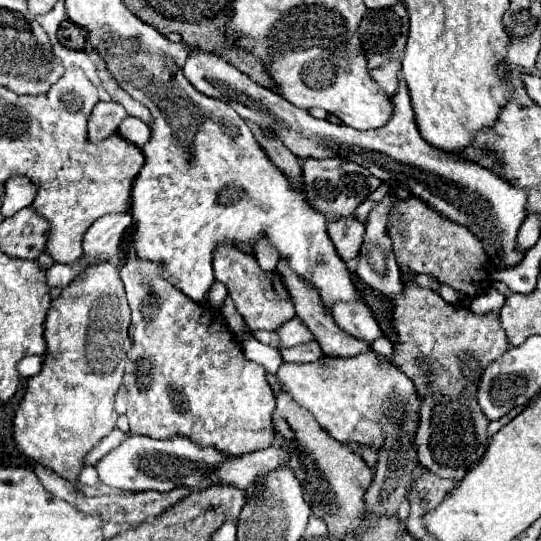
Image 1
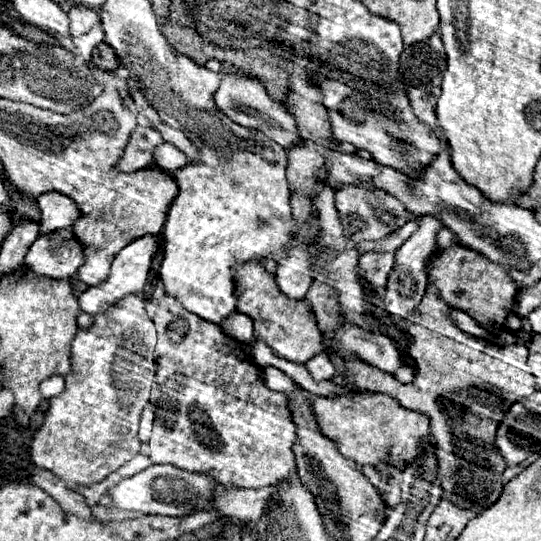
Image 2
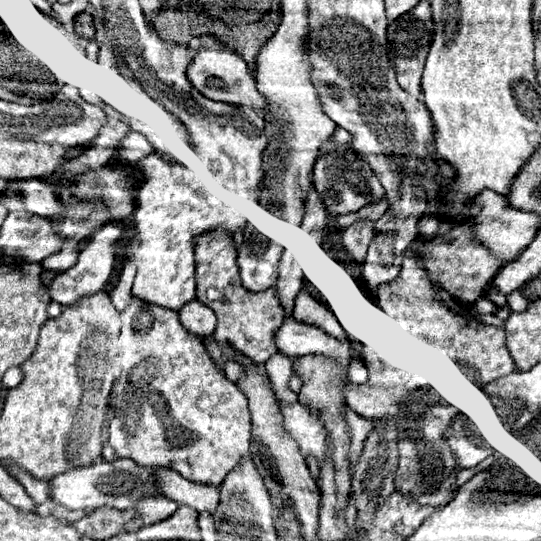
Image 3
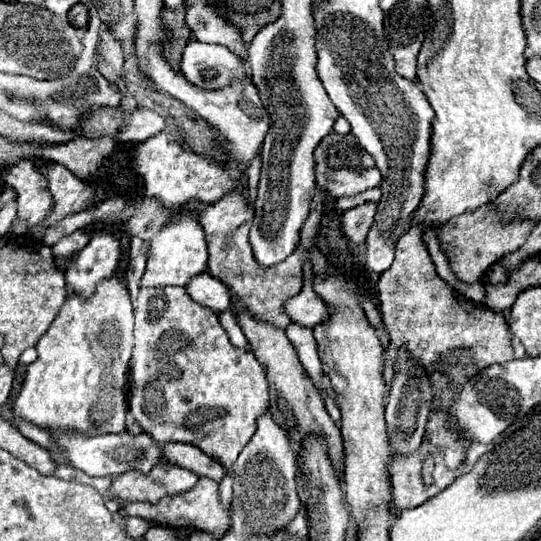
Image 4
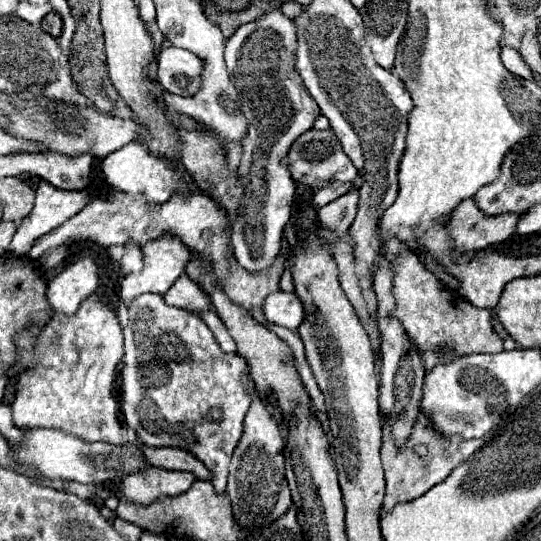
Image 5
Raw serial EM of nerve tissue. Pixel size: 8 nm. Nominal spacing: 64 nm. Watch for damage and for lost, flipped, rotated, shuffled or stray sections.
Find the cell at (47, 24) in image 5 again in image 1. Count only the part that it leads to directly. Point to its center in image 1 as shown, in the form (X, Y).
(70, 36)

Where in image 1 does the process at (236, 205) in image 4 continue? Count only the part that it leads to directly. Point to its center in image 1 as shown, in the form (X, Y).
(265, 304)

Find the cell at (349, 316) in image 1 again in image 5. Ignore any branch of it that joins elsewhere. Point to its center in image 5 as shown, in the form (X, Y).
(284, 309)

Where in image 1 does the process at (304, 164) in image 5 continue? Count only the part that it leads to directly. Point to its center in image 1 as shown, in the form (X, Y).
(335, 187)

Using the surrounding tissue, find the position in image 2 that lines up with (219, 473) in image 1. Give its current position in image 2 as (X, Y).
(240, 503)

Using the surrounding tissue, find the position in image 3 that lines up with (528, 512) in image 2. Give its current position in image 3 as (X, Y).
(491, 509)

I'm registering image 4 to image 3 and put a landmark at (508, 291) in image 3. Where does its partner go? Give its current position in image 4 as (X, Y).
(512, 276)

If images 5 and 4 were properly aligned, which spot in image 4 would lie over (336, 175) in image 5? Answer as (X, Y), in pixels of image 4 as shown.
(353, 177)

